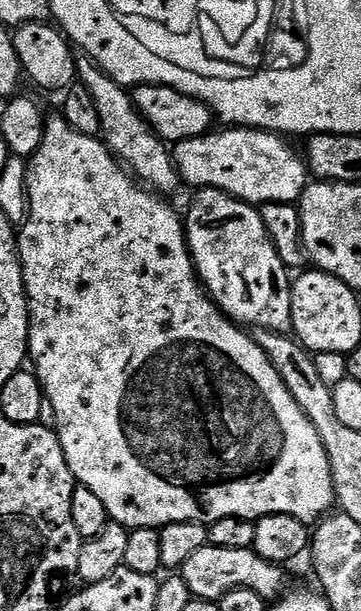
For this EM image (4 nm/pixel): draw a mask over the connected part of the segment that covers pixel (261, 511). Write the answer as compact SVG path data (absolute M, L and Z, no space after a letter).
M49 117L45 121L45 136L41 138L37 152L34 153L27 163L25 172L25 193L27 196L27 214L24 223L20 224L19 234L17 235L17 253L21 257L21 272L25 278L25 299L29 302L29 349L28 358L33 359L31 364L32 370L35 372L37 379L41 382L41 389L45 397L48 410L53 410L53 419L55 430L57 432L57 440L61 442L63 453L67 457L67 465L71 469L74 480L80 486L91 489L91 493L95 493L95 497L99 497L99 501L103 501L103 509L107 509L110 520L114 523L121 523L126 529L136 529L138 527L151 527L160 529L171 525L172 523L200 523L208 525L219 521L220 519L247 519L256 521L262 519L264 515L286 515L287 517L295 517L300 523L313 525L322 517L330 514L335 507L335 496L333 493L333 478L331 477L331 469L327 461L327 453L323 449L323 441L319 441L319 433L315 433L315 429L311 425L311 421L307 421L307 417L303 413L303 409L299 409L299 405L295 401L295 397L291 397L291 393L287 393L287 389L283 385L283 381L279 377L279 373L275 373L275 369L269 363L269 358L263 353L263 349L257 344L256 338L249 339L244 330L238 324L230 321L214 304L211 302L208 294L203 290L197 272L193 270L193 256L189 254L189 245L183 219L180 214L176 215L167 204L164 198L158 197L152 190L146 189L118 160L112 151L105 146L100 138L84 135L78 131L72 131L68 123L60 117Z

